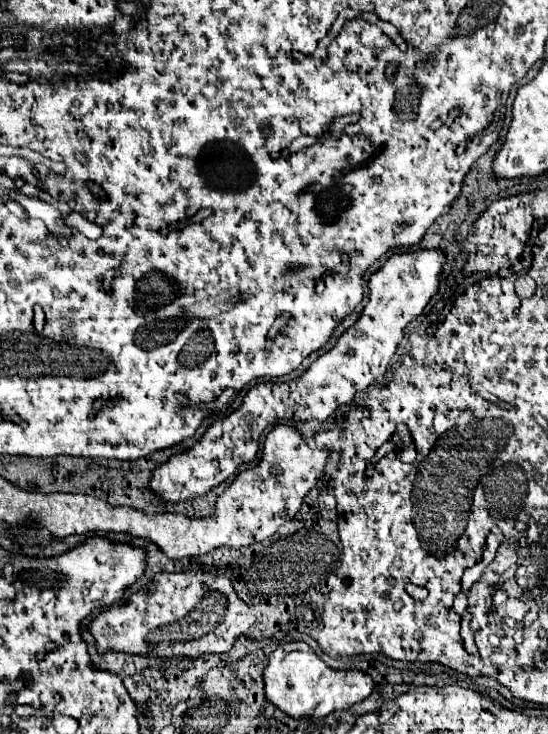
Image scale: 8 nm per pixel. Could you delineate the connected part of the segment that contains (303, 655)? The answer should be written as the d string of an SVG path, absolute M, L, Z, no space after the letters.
M292 641L278 647L264 669L264 691L270 703L288 713L290 717L326 717L332 711L348 709L350 705L368 697L374 689L374 681L360 669L332 669L328 667L308 643Z

